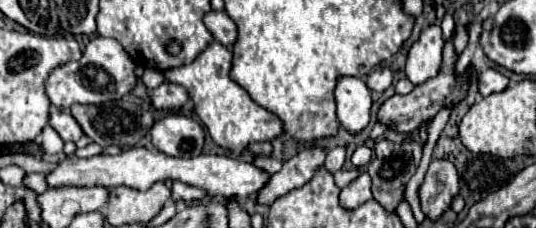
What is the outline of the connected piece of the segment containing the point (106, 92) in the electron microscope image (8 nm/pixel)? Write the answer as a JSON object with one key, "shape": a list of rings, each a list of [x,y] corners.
{"shape":[[[94,38],[82,58],[78,62],[68,62],[58,68],[54,68],[46,80],[46,94],[56,108],[68,108],[72,104],[102,104],[110,100],[120,100],[124,94],[128,94],[136,84],[134,74],[134,60],[124,52],[122,44],[114,38]]]}

